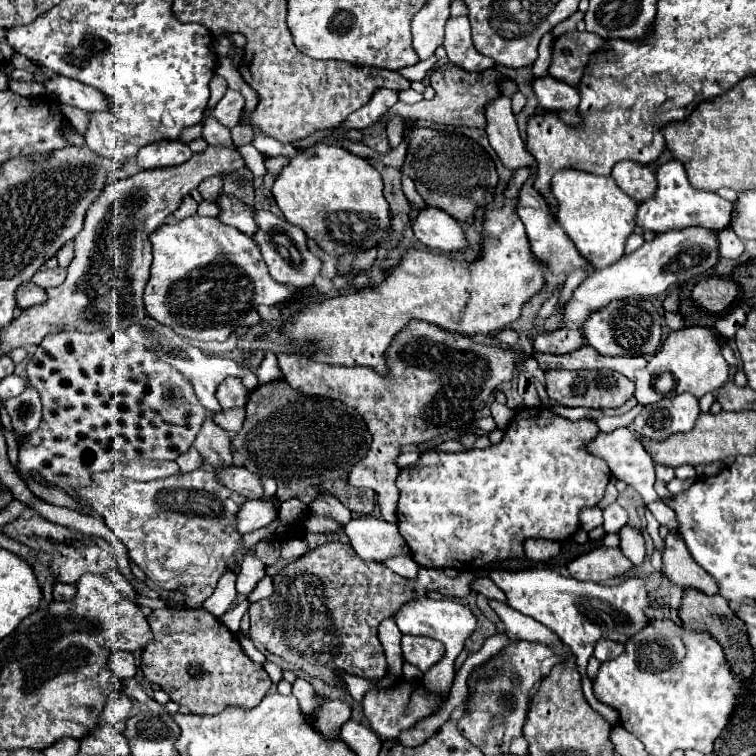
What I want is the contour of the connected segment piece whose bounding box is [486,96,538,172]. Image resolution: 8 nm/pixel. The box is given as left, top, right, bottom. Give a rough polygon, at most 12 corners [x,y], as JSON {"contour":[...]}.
{"contour":[[508,96],[486,110],[486,134],[512,172],[538,164],[520,140]]}

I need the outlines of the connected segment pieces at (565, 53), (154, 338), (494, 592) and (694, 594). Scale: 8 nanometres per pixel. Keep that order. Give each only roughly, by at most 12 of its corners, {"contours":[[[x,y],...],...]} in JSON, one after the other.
{"contours":[[[578,30],[552,44],[548,74],[578,88],[594,52],[608,44]],[[146,318],[130,326],[134,342],[178,368],[212,414],[216,386],[238,376],[248,392],[256,374],[236,360],[206,356],[172,328]],[[476,578],[470,584],[472,592],[486,598],[506,602],[502,590],[490,578]],[[684,588],[678,606],[688,628],[708,628],[744,678],[752,648],[726,598]]]}

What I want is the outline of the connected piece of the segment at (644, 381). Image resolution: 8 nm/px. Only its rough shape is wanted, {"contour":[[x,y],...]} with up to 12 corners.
{"contour":[[714,328],[670,332],[636,372],[636,400],[664,398],[654,380],[702,398],[730,380]]}

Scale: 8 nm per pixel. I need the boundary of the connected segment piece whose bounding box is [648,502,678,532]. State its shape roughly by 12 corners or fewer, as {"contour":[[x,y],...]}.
{"contour":[[652,502],[648,510],[670,532],[678,530],[674,510],[664,502]]}

